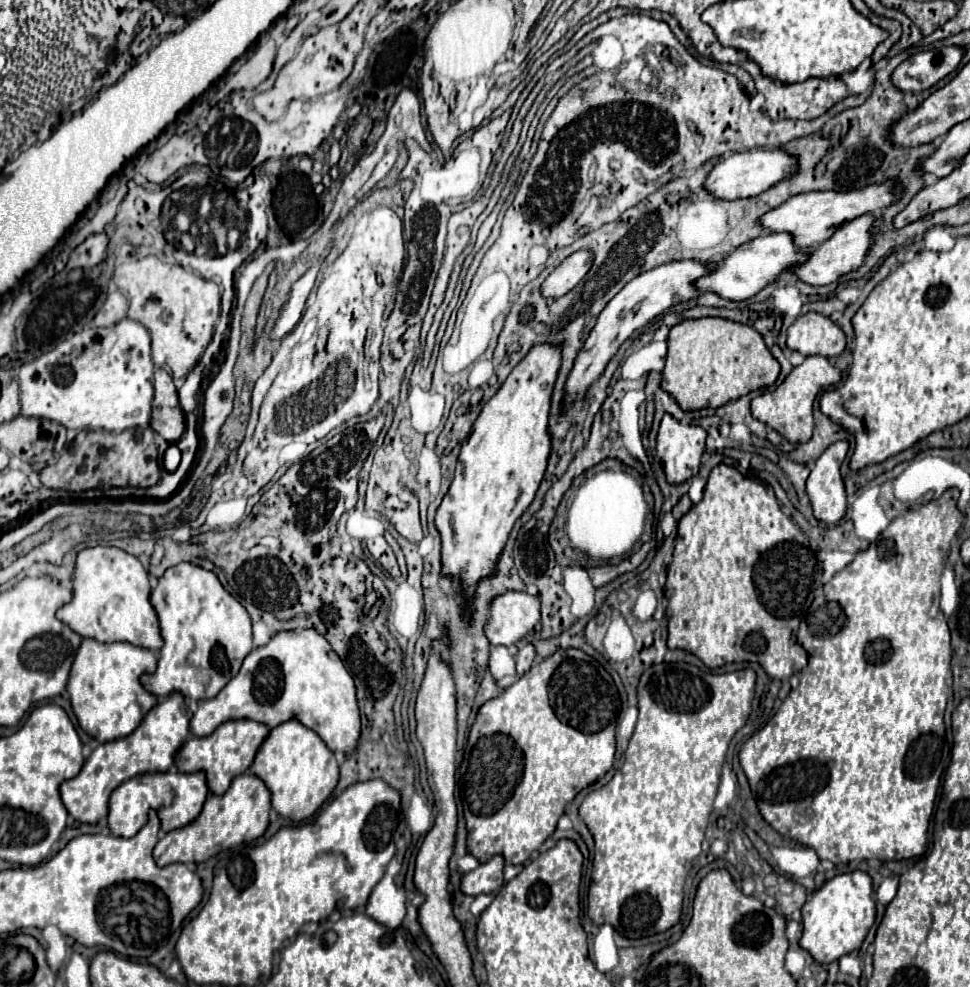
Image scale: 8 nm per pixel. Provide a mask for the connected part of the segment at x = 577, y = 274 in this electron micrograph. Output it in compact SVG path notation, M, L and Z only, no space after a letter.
M577 250L569 254L543 282L543 296L545 298L559 298L565 296L569 290L573 290L589 272L593 264L593 252L591 250Z

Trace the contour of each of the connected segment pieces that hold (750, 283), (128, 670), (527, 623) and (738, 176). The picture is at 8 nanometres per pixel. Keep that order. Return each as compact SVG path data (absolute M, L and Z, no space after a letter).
M777 232L777 234L763 234L747 244L743 244L741 248L737 248L733 254L729 254L727 258L719 260L715 264L715 268L699 278L697 288L701 292L715 292L721 298L727 300L747 300L751 296L755 296L757 292L761 292L765 286L769 286L771 282L775 282L781 274L791 272L793 266L805 264L809 260L809 252L799 250L791 238L791 234L787 232Z
M83 638L67 682L71 706L81 728L101 744L129 736L141 724L145 714L159 702L157 696L149 694L139 680L141 674L151 674L155 670L157 658L151 650L127 642L101 644L97 640Z
M509 590L495 596L489 602L489 618L485 624L485 636L491 646L519 642L541 620L539 598L527 592Z
M773 148L773 150L745 150L745 152L735 152L729 158L721 160L713 172L709 174L705 186L711 194L715 194L721 200L739 200L739 198L751 198L751 196L759 196L761 192L777 186L779 182L795 176L799 170L799 158L787 154L781 148Z

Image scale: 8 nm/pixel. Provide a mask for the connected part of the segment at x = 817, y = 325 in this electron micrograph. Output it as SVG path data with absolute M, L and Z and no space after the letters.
M807 312L789 326L787 346L789 350L801 352L803 356L819 354L831 358L839 356L845 350L845 334L827 316Z

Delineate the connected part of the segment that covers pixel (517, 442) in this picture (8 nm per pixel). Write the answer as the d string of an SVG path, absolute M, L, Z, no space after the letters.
M563 342L535 344L527 352L527 356L513 368L513 372L501 384L497 394L483 406L479 418L473 424L469 438L461 446L455 478L437 510L435 526L443 540L443 550L441 550L443 572L463 576L465 582L469 584L469 590L477 584L479 578L495 570L497 558L509 538L515 520L533 502L535 492L547 470L547 460L551 452L551 432L549 432L551 394L561 368L561 354L563 354Z

